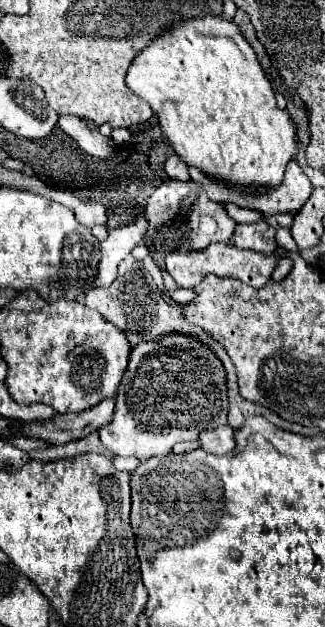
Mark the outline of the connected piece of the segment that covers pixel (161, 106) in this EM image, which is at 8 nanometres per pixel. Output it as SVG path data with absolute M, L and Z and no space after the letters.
M192 19L192 23L180 23L174 31L166 31L166 35L154 39L154 43L134 59L126 75L126 85L148 101L176 155L188 167L196 167L204 175L226 185L252 193L278 187L284 179L286 165L298 155L296 125L290 123L286 111L276 107L272 85L264 75L254 49L230 19Z

